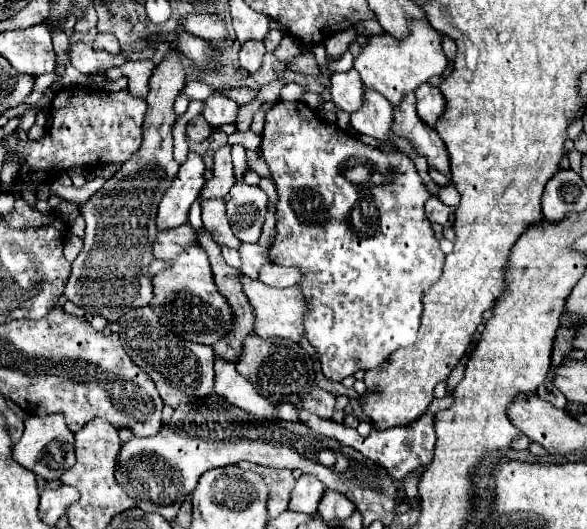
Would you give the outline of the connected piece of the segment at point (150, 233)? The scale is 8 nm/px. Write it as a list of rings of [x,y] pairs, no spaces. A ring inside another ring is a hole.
[[[170,46],[168,56],[154,68],[150,78],[150,94],[148,94],[148,116],[144,120],[144,138],[140,150],[122,164],[122,168],[106,180],[106,184],[80,206],[80,214],[86,222],[84,230],[84,248],[80,250],[78,258],[72,262],[72,272],[64,286],[64,296],[84,308],[88,314],[100,314],[108,322],[116,322],[128,310],[148,306],[152,300],[152,274],[148,266],[152,262],[152,244],[156,240],[156,214],[158,204],[166,190],[170,188],[176,172],[178,162],[172,156],[172,128],[176,124],[174,100],[186,86],[186,68],[182,64],[182,54],[176,46]]]

